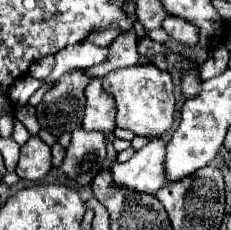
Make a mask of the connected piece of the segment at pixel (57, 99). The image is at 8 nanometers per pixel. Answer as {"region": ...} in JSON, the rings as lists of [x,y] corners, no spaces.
{"region":[[[81,69],[67,71],[37,105],[39,125],[55,137],[81,127],[85,109],[85,87],[91,83],[91,79],[93,77]]]}

